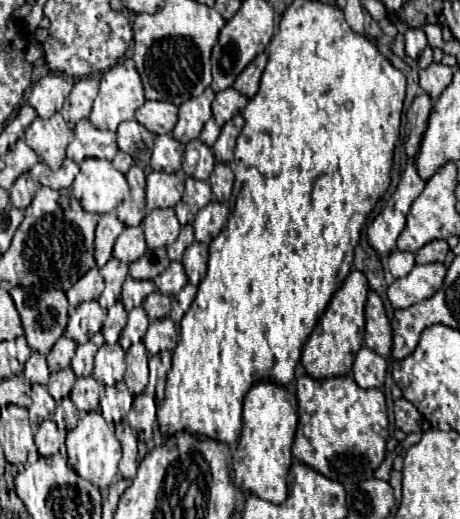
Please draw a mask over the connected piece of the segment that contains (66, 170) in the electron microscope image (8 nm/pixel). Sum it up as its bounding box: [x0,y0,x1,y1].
[30,158,78,190]

